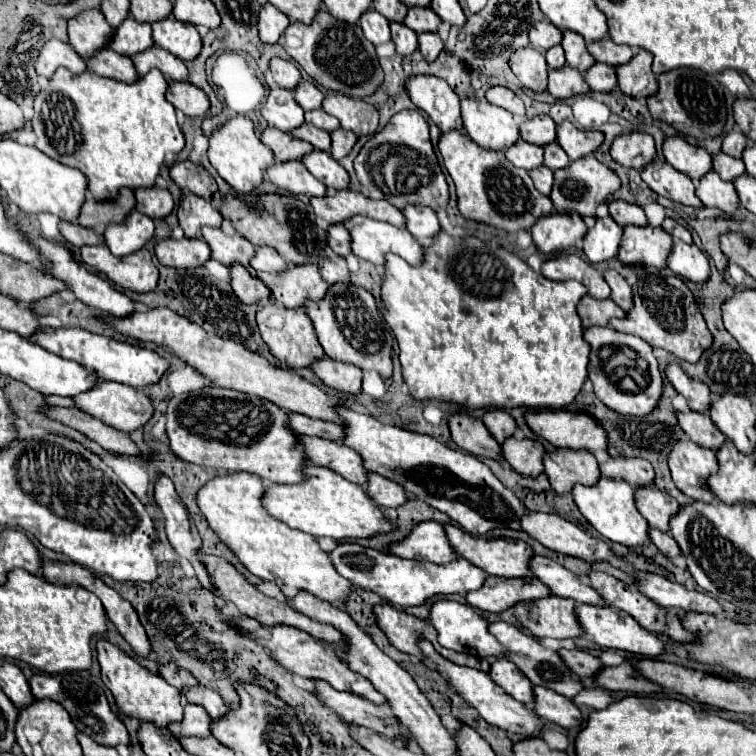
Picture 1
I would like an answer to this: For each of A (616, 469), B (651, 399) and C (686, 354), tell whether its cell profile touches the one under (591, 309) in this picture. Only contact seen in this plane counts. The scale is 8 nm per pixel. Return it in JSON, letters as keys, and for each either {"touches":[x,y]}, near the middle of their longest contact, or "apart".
{"A":"apart","B":{"touches":[595,325]},"C":{"touches":[616,317]}}

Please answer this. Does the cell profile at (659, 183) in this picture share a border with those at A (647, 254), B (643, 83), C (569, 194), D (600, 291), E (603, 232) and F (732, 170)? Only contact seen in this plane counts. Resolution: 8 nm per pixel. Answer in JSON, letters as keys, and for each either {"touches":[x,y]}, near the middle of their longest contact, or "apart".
{"A":"apart","B":"apart","C":"apart","D":"apart","E":"apart","F":"apart"}

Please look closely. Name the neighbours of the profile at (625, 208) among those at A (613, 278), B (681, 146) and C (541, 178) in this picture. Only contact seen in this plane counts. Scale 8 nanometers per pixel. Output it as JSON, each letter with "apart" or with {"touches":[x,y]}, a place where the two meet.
{"A":"apart","B":"apart","C":"apart"}

